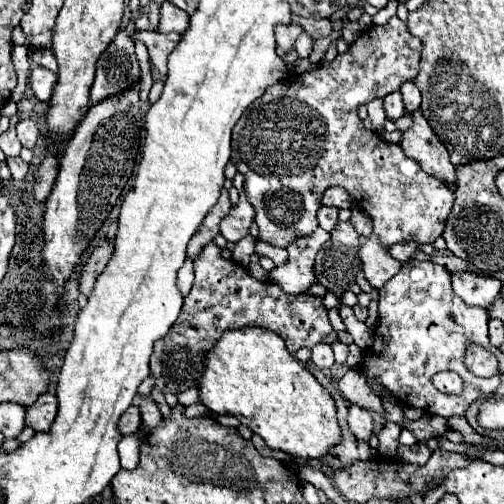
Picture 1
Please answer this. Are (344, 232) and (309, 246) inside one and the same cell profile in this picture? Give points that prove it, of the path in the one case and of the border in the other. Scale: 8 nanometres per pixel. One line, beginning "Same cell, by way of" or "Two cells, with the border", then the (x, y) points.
Two cells, with the border (317, 283), (315, 258), (319, 250), (325, 245), (325, 242), (331, 238), (331, 233)

